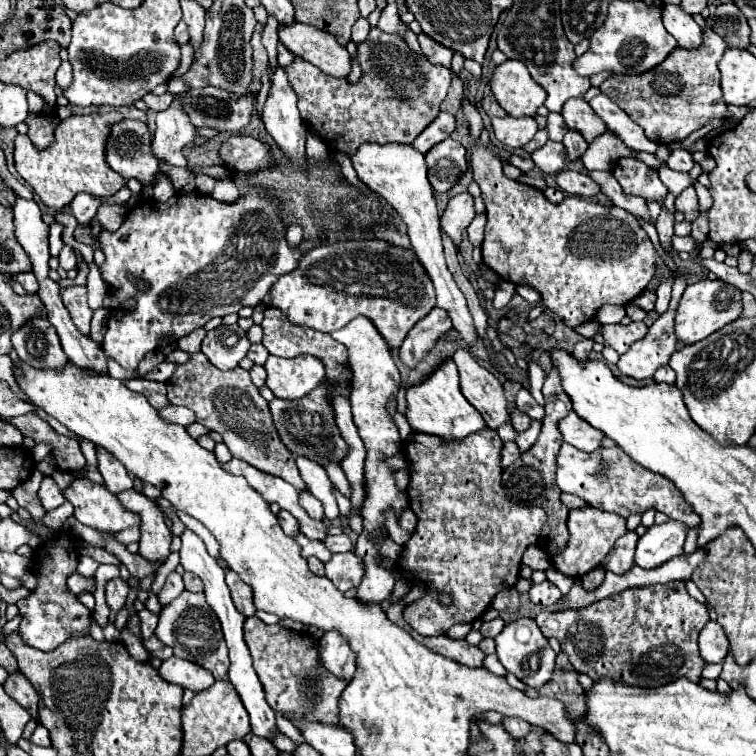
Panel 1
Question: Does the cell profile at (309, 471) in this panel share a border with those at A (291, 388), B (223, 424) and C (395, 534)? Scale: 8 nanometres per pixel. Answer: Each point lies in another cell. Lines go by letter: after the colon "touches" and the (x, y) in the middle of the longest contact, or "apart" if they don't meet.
A: apart
B: touches (296, 464)
C: apart

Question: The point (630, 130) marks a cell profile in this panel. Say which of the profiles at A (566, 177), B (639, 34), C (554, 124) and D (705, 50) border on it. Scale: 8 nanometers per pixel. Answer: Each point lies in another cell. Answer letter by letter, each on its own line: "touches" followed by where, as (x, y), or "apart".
A: apart
B: apart
C: apart
D: touches (630, 118)

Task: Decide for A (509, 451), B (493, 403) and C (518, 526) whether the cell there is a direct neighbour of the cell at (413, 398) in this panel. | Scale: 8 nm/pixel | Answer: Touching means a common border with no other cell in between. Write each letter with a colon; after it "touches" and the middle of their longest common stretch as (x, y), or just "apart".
A: apart
B: touches (464, 395)
C: touches (447, 441)

